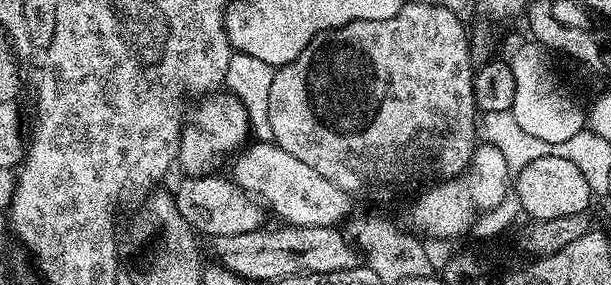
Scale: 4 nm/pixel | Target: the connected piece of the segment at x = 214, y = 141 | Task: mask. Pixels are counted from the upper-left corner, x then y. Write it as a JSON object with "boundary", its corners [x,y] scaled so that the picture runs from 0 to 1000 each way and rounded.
{"boundary":[[[349,323],[329,340],[316,372],[321,375],[316,386],[313,375],[295,463],[291,568],[308,593],[309,614],[334,618],[358,554],[385,544],[408,495],[408,421],[403,379],[375,323]]]}

